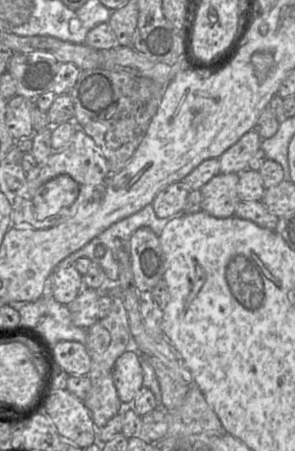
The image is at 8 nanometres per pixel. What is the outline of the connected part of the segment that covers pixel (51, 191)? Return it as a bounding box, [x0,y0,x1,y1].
[35,175,79,220]

